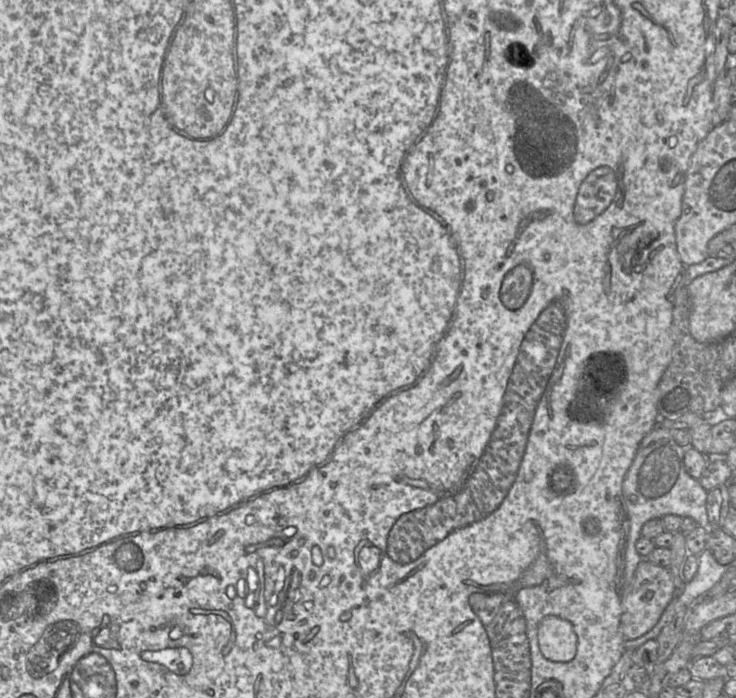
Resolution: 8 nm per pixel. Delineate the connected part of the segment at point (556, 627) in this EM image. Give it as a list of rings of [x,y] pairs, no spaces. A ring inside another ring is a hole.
[[[556,616],[545,617],[538,629],[538,647],[541,655],[558,661],[571,661],[577,651],[577,637],[572,624]]]

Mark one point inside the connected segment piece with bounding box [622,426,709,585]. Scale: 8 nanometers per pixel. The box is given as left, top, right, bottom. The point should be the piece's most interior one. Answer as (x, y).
(657, 484)

